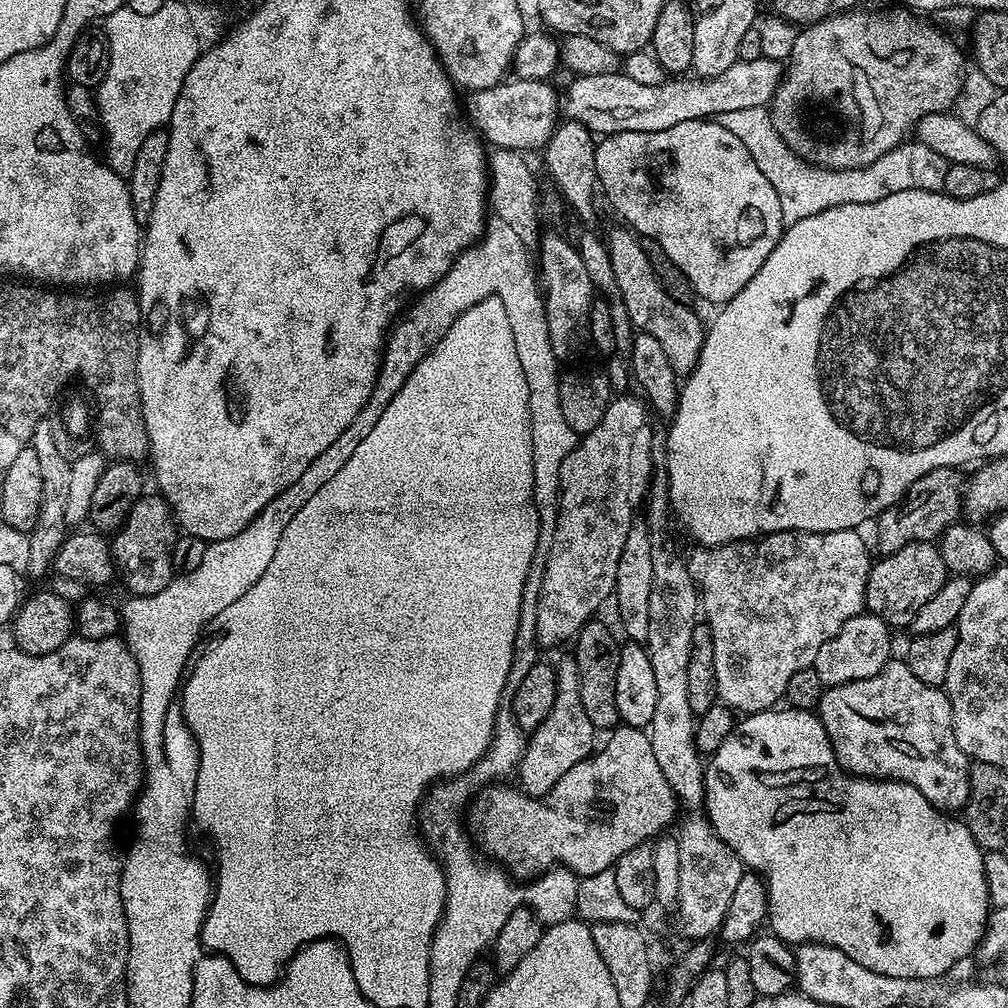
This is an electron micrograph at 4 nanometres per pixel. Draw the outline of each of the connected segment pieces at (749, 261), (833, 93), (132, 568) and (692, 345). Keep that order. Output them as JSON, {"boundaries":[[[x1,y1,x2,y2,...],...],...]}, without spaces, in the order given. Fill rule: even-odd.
{"boundaries":[[[715,119,691,120,690,122,678,122,678,126,670,126,670,130,654,130,653,132,619,132,613,136,603,137,596,145,596,178,599,191,612,203,612,208,621,216,623,223,633,233,641,237,658,242,662,250,668,256,669,265,677,268,688,279,688,284,704,300,709,300,715,306,723,306,732,300,744,289,746,282,758,274,762,262,770,258,770,250,780,241,780,233,786,225,782,218,781,203,778,193,770,186,770,181,758,170,757,163,750,156,749,150,742,144,742,140,730,130,716,124]],[[897,6,893,12,860,12,861,10,853,10,850,12,840,12,836,16,827,16,825,20,820,20,817,24,809,24,801,27,796,33,794,38,794,48,792,53,788,55,786,67,784,69,784,77,780,80,780,85,776,87,776,95,772,97,770,105,770,113,773,120,773,126,781,136,782,142,786,144,800,159,804,159,806,163,815,164,822,168,832,168,834,171,850,170,851,168,862,168,874,162,876,159,881,158,890,150,894,150,900,144,905,143,906,137,909,135,910,130,915,129,917,122,922,119,926,114,931,112,946,112,953,106,952,103,960,96,960,87,964,84,964,56,960,53,960,48,947,36,944,32,939,32,932,24,927,24,927,19,921,18,915,11,909,10,903,6]],[[159,494,141,495,130,510,126,522,117,528,110,540,110,551,118,576,124,579,132,596,158,594,173,578,172,551,176,545,178,525,172,507]],[[619,227,606,237,606,245,614,270,614,280,621,290,622,302,625,303,633,329,655,338,662,350,666,350,666,358,670,358,670,366,676,371,677,377,687,377,688,373,694,370,704,345,705,321,703,324,696,317,694,309,687,308,680,300,675,300,660,285,661,277,654,274,640,240,627,227]]]}

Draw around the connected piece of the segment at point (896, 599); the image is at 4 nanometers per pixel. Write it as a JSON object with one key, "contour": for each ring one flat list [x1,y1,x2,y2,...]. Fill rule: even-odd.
{"contour":[[914,542,894,550,894,554,880,556,868,572,864,602,867,611,873,616,882,618,889,626,896,624,911,625,914,614,942,590,950,573,942,562,939,547,932,542]]}

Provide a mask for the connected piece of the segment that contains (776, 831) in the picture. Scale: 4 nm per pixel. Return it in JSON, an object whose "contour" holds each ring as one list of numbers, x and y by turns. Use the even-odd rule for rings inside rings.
{"contour":[[780,706,775,710,753,712,745,715,737,723,736,727,732,729,731,734,726,738,726,742,722,742,722,746,718,746,718,750,711,753,710,759,707,761,704,770,704,802,702,808,707,815,708,821,714,826,718,838,722,838,722,842,729,844,734,850,734,854,738,854,738,858,744,863,745,869,760,873,764,885,768,888,767,923,769,925,772,924,772,928,770,928,771,935,777,936,778,939,783,940,789,946,799,946,809,942,829,944,838,950,842,950,842,954,850,954,850,958,854,958,854,962,858,962,858,966,866,966,866,970,874,970,878,974,886,974,890,978,936,980,937,978,944,978,940,976,946,975,955,964,962,963,971,952,973,955,979,949,980,941,984,939,984,932,988,929,988,918,990,915,988,891,986,890,986,874,984,873,984,852,980,847,980,843,974,838,974,834,970,834,967,824,964,823,963,819,957,818,952,814,945,814,941,809,935,808,917,788,910,786,906,782,901,780,874,780,866,776,854,776,845,772,844,767,840,765,838,758,834,754,830,738,826,734,819,715,815,711,791,706]]}

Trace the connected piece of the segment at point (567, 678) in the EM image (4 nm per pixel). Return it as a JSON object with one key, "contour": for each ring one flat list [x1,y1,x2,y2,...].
{"contour":[[568,658,555,665,556,693,554,706,550,706,550,714,536,728,531,729,524,745,524,755,518,765,520,774,519,787,530,796,544,796,566,774,566,770,578,766,586,757,592,755,594,745,592,739,598,736,598,730,586,718,586,709,582,707,582,694,578,682,578,666,575,659]]}

